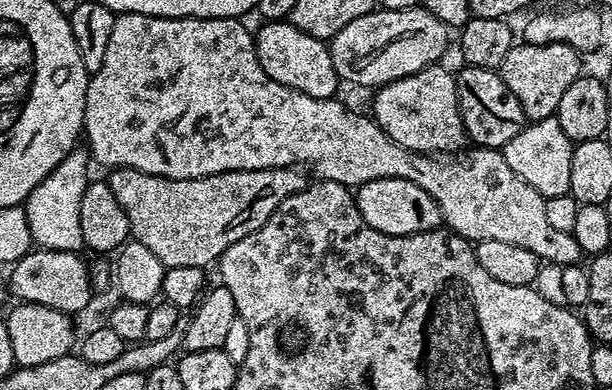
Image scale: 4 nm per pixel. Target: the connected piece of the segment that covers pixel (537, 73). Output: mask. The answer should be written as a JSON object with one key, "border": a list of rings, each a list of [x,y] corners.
{"border":[[[518,42],[512,50],[508,50],[500,75],[504,86],[516,94],[516,102],[520,102],[527,121],[533,122],[557,113],[564,90],[568,90],[568,86],[572,86],[572,82],[583,75],[582,60],[580,53],[572,46],[564,46],[564,42],[540,46]]]}

